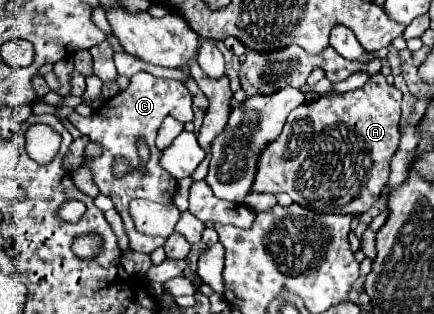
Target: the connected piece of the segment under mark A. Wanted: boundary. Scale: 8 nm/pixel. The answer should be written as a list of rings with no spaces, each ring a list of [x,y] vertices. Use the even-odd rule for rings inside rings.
[[[379,72],[369,78],[363,88],[343,92],[343,94],[323,94],[317,100],[305,102],[297,106],[285,126],[283,132],[265,146],[261,158],[257,162],[257,174],[253,180],[253,192],[269,192],[279,194],[287,192],[295,204],[305,206],[307,210],[319,214],[363,214],[373,202],[379,198],[387,178],[389,178],[389,162],[397,152],[399,142],[399,120],[401,120],[401,90],[387,84],[385,76]]]

